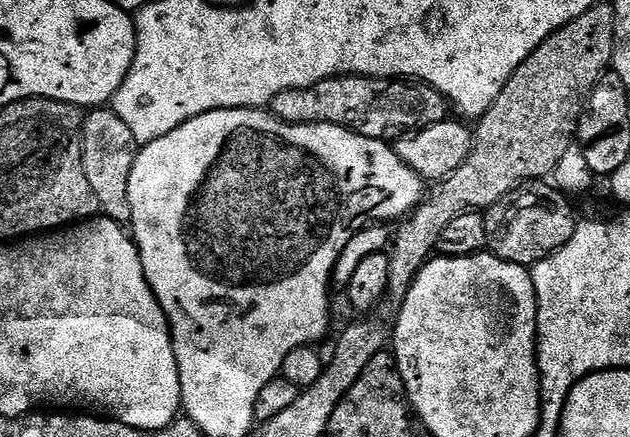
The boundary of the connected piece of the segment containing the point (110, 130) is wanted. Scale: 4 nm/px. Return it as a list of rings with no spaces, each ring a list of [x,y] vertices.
[[[92,109],[87,112],[82,128],[82,165],[94,197],[98,197],[101,212],[107,218],[121,225],[131,224],[132,210],[128,204],[130,169],[138,154],[138,144],[134,133],[126,126],[126,121],[111,109]]]

